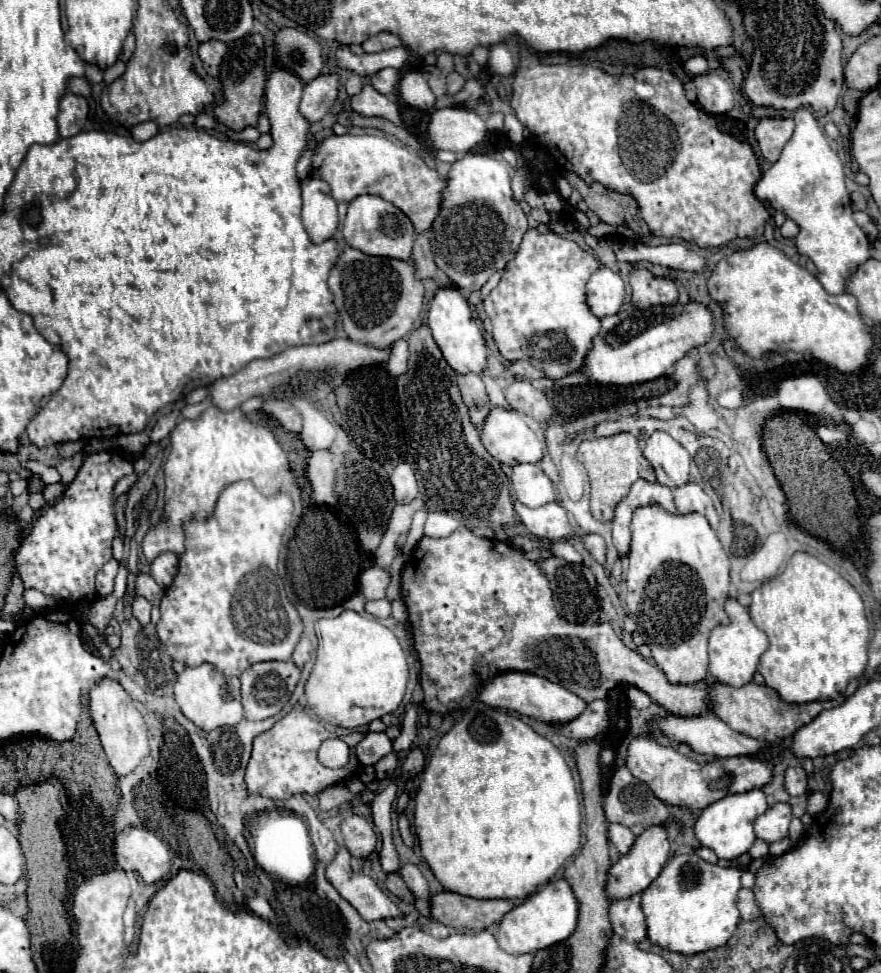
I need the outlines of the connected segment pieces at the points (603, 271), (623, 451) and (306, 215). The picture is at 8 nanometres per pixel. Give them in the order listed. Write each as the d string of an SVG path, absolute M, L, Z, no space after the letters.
M600 267L586 285L586 301L594 317L602 319L606 315L618 313L624 301L624 281L618 273L608 267Z
M618 433L618 435L596 439L596 441L582 441L576 457L578 457L578 461L588 471L590 485L592 485L590 509L592 509L592 515L598 521L612 521L614 511L616 511L616 505L628 495L628 489L640 477L644 477L646 481L656 481L654 469L644 459L642 449L638 445L638 439L634 435L630 435L630 433Z
M308 177L302 181L302 223L312 243L328 241L338 227L336 201L322 179Z

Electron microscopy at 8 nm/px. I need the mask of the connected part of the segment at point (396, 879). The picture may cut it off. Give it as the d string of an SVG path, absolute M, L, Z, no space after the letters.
M390 873L386 875L386 887L392 895L396 895L400 901L408 903L408 905L414 905L414 895L412 891L408 889L408 885L402 881L402 877L398 873Z

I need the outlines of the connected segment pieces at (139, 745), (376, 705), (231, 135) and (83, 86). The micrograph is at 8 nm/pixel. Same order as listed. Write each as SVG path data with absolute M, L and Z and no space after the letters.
M102 677L100 681L96 681L96 685L90 691L90 713L94 719L94 727L100 735L104 753L108 757L108 763L114 767L116 775L128 775L130 771L134 771L140 765L140 761L148 755L146 723L136 703L120 687L116 679Z
M344 611L332 619L320 619L316 623L318 635L318 655L312 667L312 673L306 681L306 699L310 711L322 721L354 729L360 725L368 725L374 719L380 719L398 709L404 699L406 689L414 689L417 675L414 668L414 657L410 653L404 628L392 616L380 619L367 612Z
M247 127L240 132L234 132L227 129L224 133L229 139L246 143L255 143L260 137L259 131L257 130L257 128L254 127Z
M82 77L82 79L70 79L68 81L68 87L70 87L70 91L72 93L76 93L76 95L82 95L82 97L90 97L90 83Z

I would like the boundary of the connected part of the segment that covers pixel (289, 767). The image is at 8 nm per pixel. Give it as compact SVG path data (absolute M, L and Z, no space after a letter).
M294 705L288 715L284 715L280 721L272 725L272 729L260 733L254 739L252 757L246 767L246 785L248 793L252 795L264 795L270 799L288 799L294 793L308 793L316 795L322 789L334 785L338 779L346 779L354 775L360 767L360 761L354 755L356 743L362 739L360 733L344 735L342 739L350 747L350 763L342 769L328 769L318 763L316 751L322 745L322 741L328 739L328 731L324 725L316 719L312 719L300 705Z

